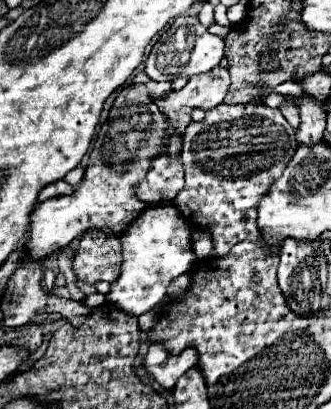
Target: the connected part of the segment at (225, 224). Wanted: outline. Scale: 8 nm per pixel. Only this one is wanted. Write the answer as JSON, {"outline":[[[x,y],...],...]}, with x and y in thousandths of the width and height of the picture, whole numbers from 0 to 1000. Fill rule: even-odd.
{"outline":[[[722,252],[722,257],[662,257],[637,267],[613,301],[571,306],[571,325],[559,325],[553,345],[553,403],[559,403],[559,457],[523,501],[547,516],[547,526],[637,570],[650,609],[644,623],[680,623],[722,589],[795,594],[789,570],[776,570],[776,491],[807,472],[819,447],[849,433],[855,413],[879,394],[897,369],[891,315],[867,301],[843,267],[819,267],[801,257]]]}

